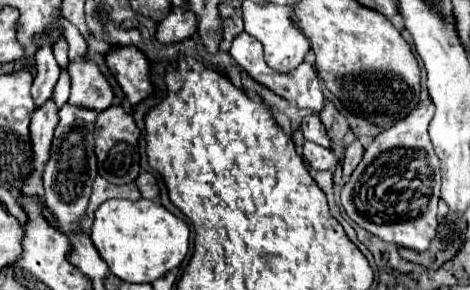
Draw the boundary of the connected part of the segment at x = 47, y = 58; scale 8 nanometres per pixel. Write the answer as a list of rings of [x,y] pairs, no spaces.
[[[40,40],[40,48],[36,52],[36,72],[34,72],[34,84],[32,84],[32,98],[36,108],[44,106],[46,100],[52,98],[52,90],[58,82],[60,66],[52,54],[52,48],[46,40]]]

